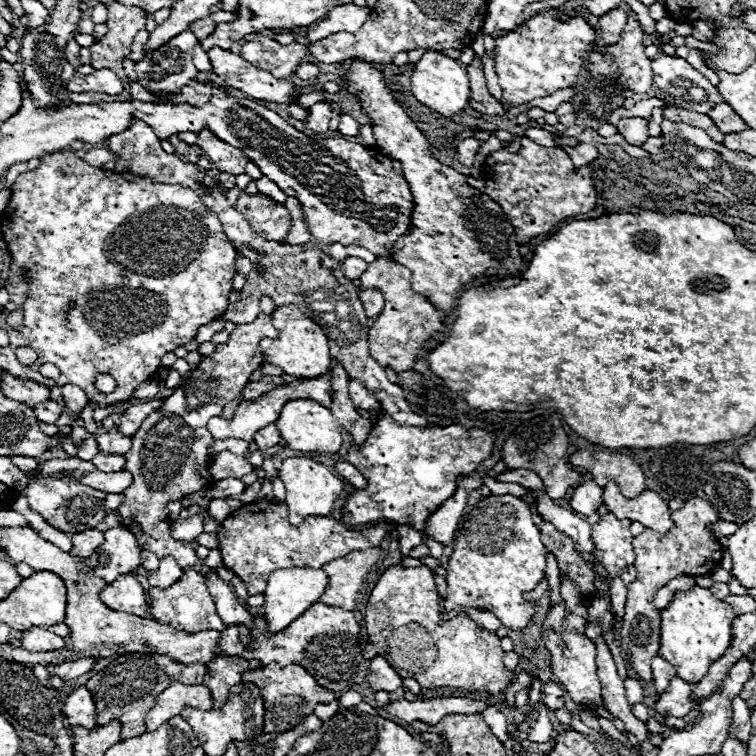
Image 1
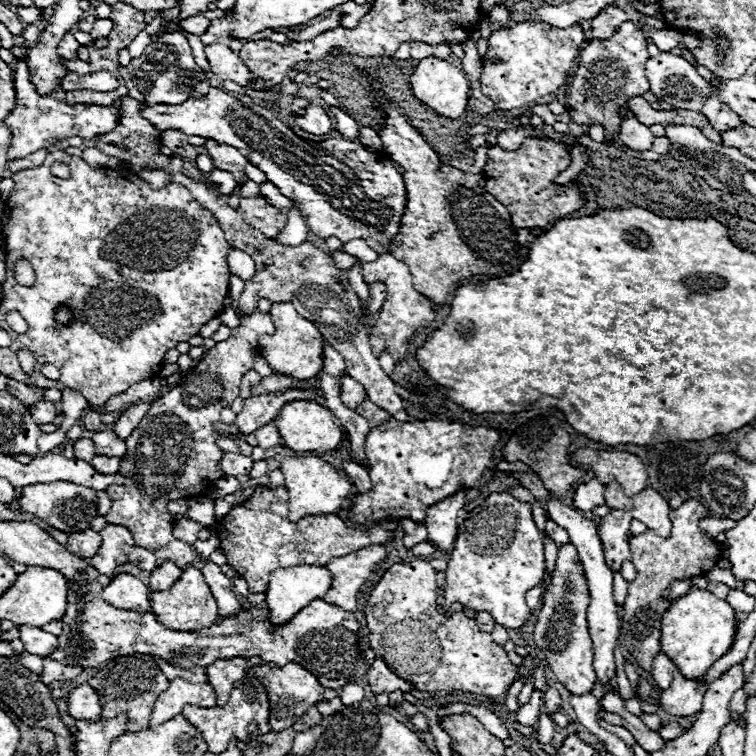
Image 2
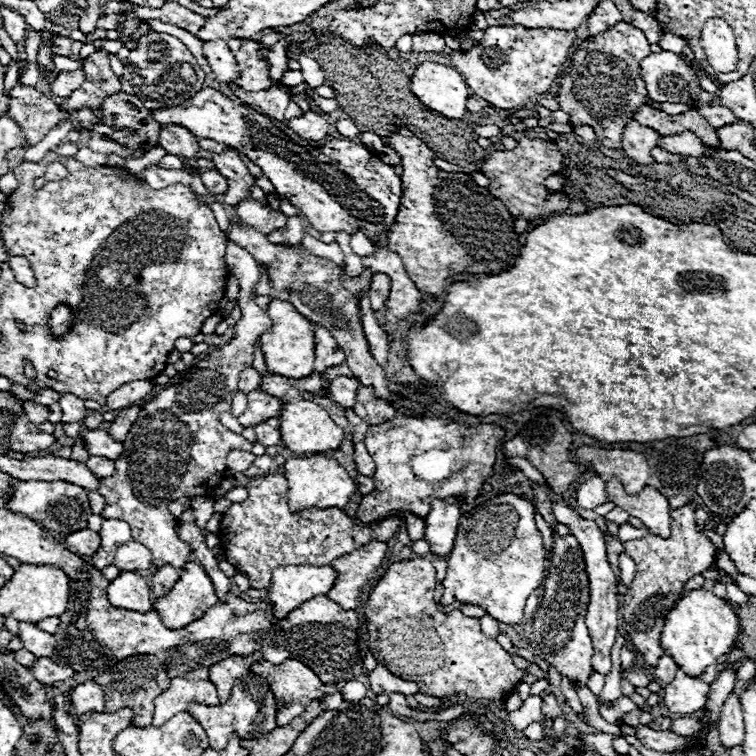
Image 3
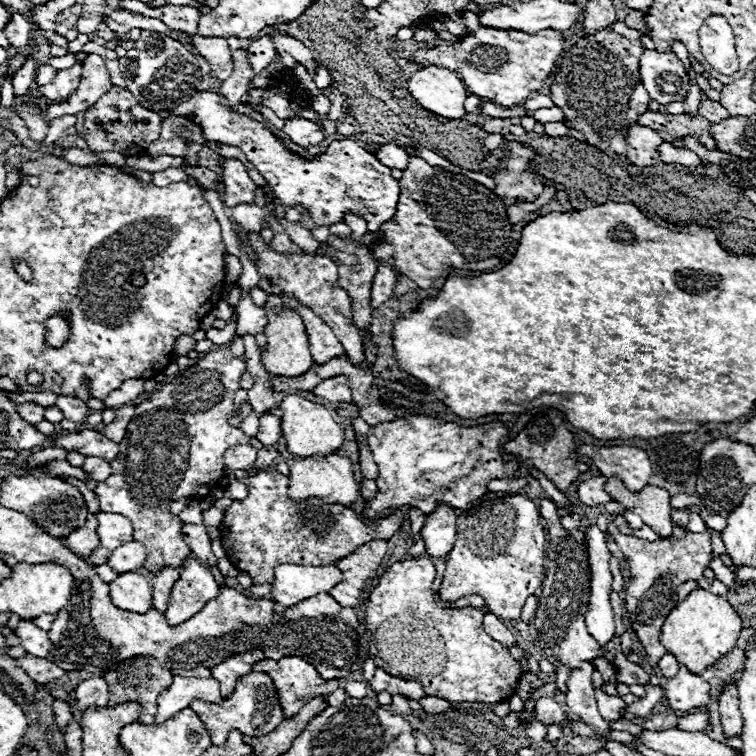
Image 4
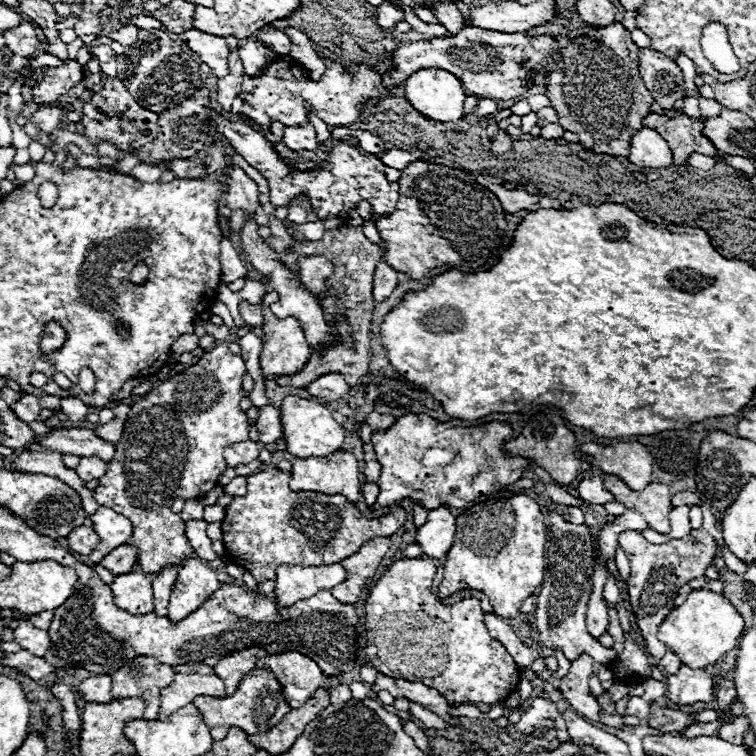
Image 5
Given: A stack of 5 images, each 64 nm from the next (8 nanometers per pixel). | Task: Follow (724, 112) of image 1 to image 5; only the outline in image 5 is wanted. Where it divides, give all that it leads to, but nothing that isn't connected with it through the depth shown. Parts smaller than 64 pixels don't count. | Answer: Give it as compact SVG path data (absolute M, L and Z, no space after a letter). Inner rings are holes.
M700 98L700 114L704 118L716 118L716 114L720 114L722 106L716 100L708 100L708 98Z

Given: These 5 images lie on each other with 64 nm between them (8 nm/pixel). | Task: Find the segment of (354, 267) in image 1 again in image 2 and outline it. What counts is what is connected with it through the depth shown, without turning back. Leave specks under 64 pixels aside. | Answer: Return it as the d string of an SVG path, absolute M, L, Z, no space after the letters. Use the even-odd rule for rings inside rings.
M336 251L332 253L332 258L336 262L336 266L343 270L348 271L355 264L356 258L346 254L344 251Z

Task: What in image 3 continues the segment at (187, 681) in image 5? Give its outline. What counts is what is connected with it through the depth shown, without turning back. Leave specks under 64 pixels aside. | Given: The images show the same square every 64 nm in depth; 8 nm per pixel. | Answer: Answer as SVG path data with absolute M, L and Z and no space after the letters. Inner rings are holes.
M172 678L170 688L164 690L156 698L156 710L152 718L152 726L162 726L168 722L174 714L184 712L190 702L200 702L204 706L218 706L220 698L216 692L216 686L210 680L186 680L186 678Z

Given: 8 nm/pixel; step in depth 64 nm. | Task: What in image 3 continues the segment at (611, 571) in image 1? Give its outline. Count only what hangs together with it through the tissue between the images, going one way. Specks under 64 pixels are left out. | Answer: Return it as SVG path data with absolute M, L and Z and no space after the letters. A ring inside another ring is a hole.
M615 507L606 516L604 516L606 522L614 522L617 526L628 523L630 515L622 510L620 507ZM608 532L605 534L605 541L608 553L608 562L610 562L614 574L619 577L620 569L618 568L618 558L620 554L624 554L625 548L618 538L611 536Z

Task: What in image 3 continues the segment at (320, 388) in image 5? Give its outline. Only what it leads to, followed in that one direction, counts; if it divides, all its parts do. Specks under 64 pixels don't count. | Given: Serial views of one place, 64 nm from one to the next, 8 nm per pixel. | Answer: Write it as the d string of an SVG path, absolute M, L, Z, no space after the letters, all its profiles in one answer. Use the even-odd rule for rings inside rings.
M338 376L330 384L328 398L338 402L344 408L354 408L356 394L358 394L358 380L350 378L350 376Z

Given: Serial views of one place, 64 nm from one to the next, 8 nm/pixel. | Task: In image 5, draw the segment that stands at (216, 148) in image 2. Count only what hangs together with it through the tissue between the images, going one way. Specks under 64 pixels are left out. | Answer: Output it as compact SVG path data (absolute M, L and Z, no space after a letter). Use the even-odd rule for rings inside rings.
M230 164L228 166L228 180L226 180L226 206L236 210L236 208L244 208L248 212L254 212L260 204L258 204L258 186L254 180L250 180L246 176L246 172L236 166Z

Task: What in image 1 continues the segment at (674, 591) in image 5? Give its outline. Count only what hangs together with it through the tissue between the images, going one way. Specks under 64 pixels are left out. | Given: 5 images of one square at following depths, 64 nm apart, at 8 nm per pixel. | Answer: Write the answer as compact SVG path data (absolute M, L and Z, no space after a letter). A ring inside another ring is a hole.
M704 498L686 500L684 508L676 510L671 514L671 518L674 520L674 528L670 529L668 534L660 536L658 532L652 534L650 528L644 528L644 532L632 540L636 552L636 562L634 562L636 580L628 586L626 612L620 622L620 648L622 654L626 654L634 674L646 684L652 682L650 660L658 654L658 638L660 638L660 610L656 610L652 604L654 592L680 574L704 576L714 572L724 554L720 542L712 536L710 526L718 522L718 514L708 500Z

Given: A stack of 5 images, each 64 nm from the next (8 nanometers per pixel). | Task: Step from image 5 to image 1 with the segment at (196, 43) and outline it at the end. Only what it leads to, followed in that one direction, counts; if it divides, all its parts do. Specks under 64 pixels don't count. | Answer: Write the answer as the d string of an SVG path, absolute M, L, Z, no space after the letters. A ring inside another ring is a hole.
M212 48L208 52L212 72L218 74L230 88L244 92L254 100L266 100L276 104L296 104L298 92L284 78L272 78L272 74L252 66L240 54L230 50Z

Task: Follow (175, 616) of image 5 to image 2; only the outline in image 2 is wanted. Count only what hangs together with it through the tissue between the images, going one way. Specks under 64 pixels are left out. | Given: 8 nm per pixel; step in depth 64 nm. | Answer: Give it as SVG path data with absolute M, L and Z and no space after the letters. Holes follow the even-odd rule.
M188 566L180 580L164 592L150 592L150 602L152 602L152 614L156 614L158 622L172 628L172 630L200 630L204 626L216 624L218 610L216 610L216 600L204 582L204 576L198 568Z

